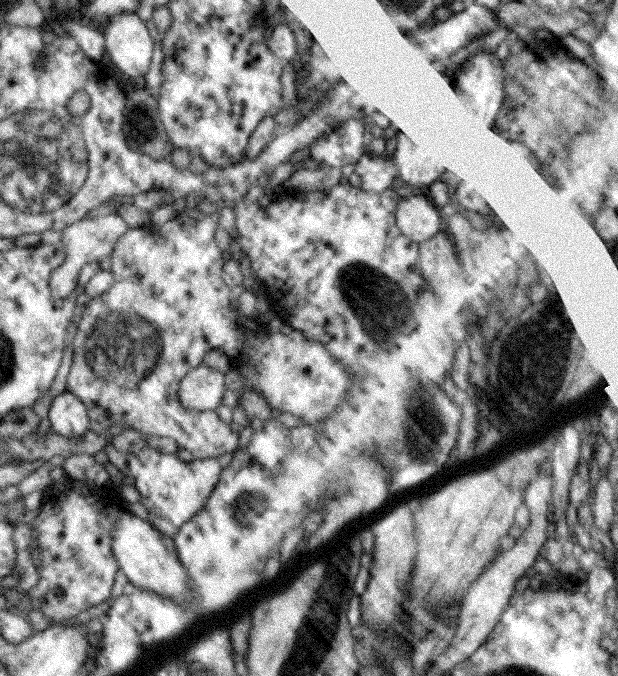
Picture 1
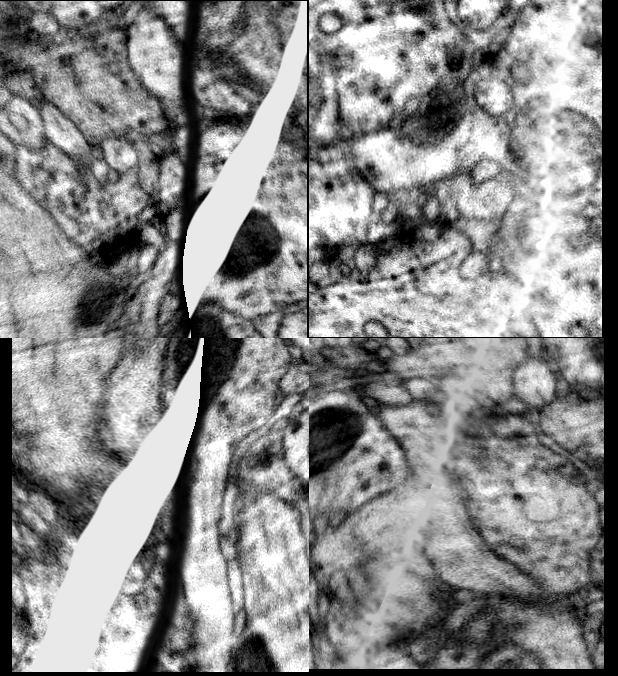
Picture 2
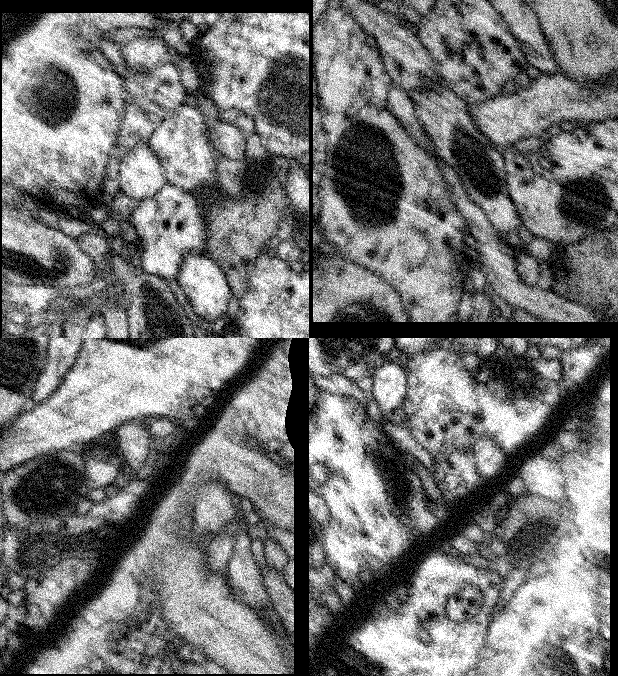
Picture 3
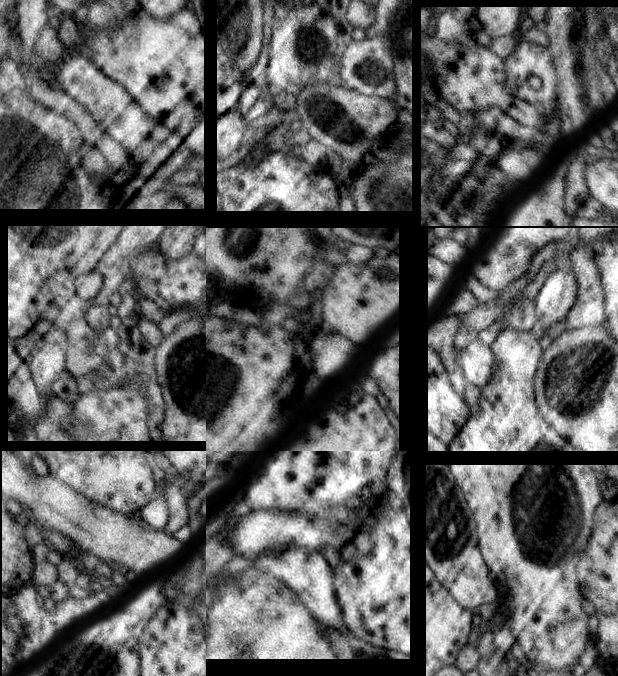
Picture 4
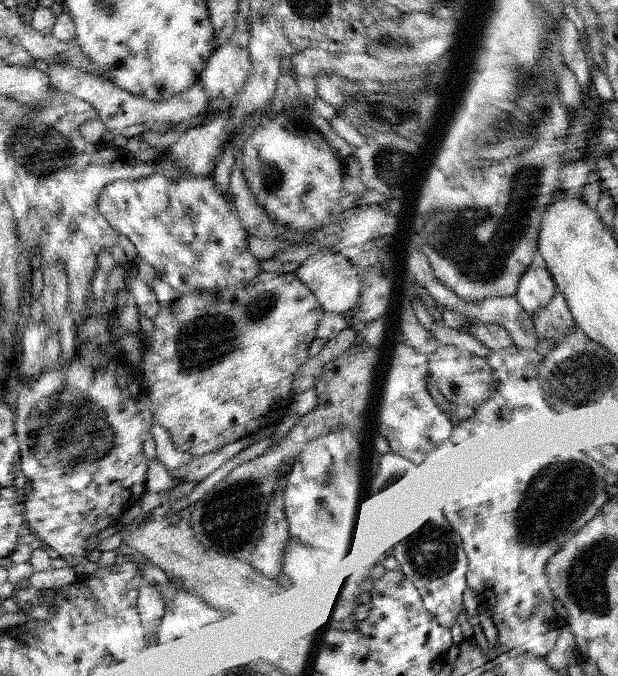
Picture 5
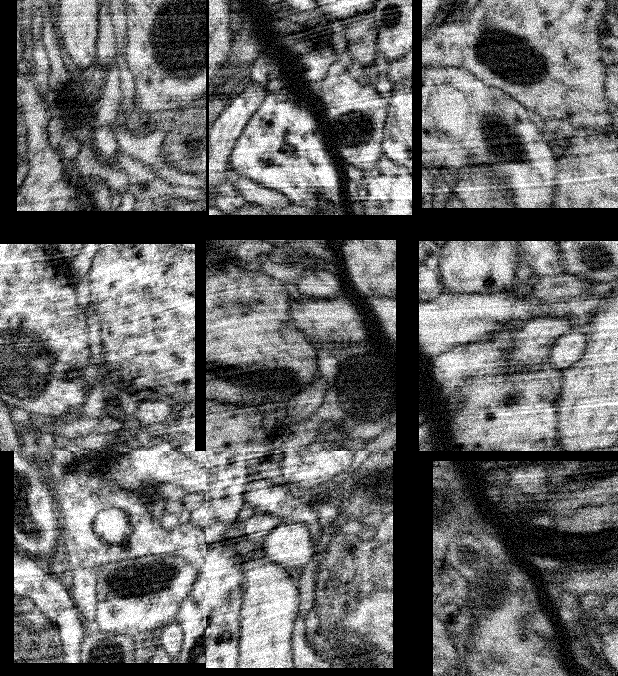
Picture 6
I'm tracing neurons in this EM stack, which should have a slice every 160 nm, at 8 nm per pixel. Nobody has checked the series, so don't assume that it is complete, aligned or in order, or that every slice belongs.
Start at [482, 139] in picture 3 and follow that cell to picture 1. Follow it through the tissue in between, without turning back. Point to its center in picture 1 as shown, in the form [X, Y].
[170, 489]

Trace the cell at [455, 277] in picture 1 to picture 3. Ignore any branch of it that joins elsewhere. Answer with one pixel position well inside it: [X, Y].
[182, 141]

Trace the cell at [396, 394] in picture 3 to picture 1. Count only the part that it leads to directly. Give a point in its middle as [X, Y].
[70, 417]

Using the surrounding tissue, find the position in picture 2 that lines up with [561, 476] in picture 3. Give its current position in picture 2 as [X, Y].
[367, 209]

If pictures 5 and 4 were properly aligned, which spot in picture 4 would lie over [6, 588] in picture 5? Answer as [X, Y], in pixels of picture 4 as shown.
[31, 621]

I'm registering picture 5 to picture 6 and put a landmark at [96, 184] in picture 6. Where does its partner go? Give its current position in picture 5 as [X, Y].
[123, 534]

